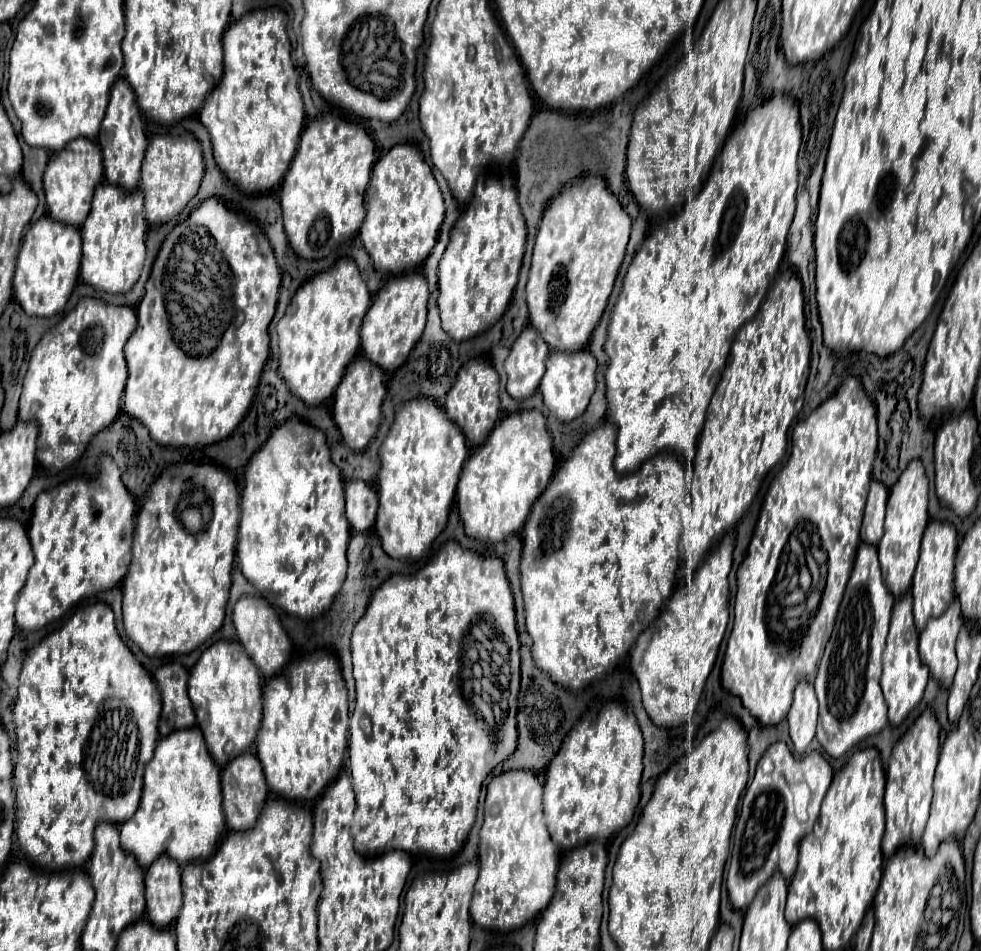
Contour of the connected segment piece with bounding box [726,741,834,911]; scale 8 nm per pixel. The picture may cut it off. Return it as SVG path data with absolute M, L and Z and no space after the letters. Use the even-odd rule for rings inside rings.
M784 741L766 749L758 761L756 775L744 793L742 811L734 831L726 887L730 903L736 909L744 911L752 903L758 887L762 887L774 871L780 871L786 881L791 882L798 865L800 839L812 832L824 795L832 783L832 775L830 763L818 751L799 760L793 757Z

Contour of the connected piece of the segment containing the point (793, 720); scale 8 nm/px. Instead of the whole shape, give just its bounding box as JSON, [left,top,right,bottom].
[788,681,818,753]

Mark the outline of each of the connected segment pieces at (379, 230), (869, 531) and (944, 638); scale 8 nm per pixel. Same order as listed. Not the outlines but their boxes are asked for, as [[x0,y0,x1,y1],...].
[[360,143,444,273],[862,481,888,545],[920,601,964,689]]

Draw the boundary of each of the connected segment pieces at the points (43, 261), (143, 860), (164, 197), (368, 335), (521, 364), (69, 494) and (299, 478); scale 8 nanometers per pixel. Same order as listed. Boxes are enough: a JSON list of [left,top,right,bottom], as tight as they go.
[[14,217,82,317],[120,727,226,869],[140,135,204,225],[362,273,428,371],[504,327,550,401],[16,455,136,631],[236,419,350,619]]

